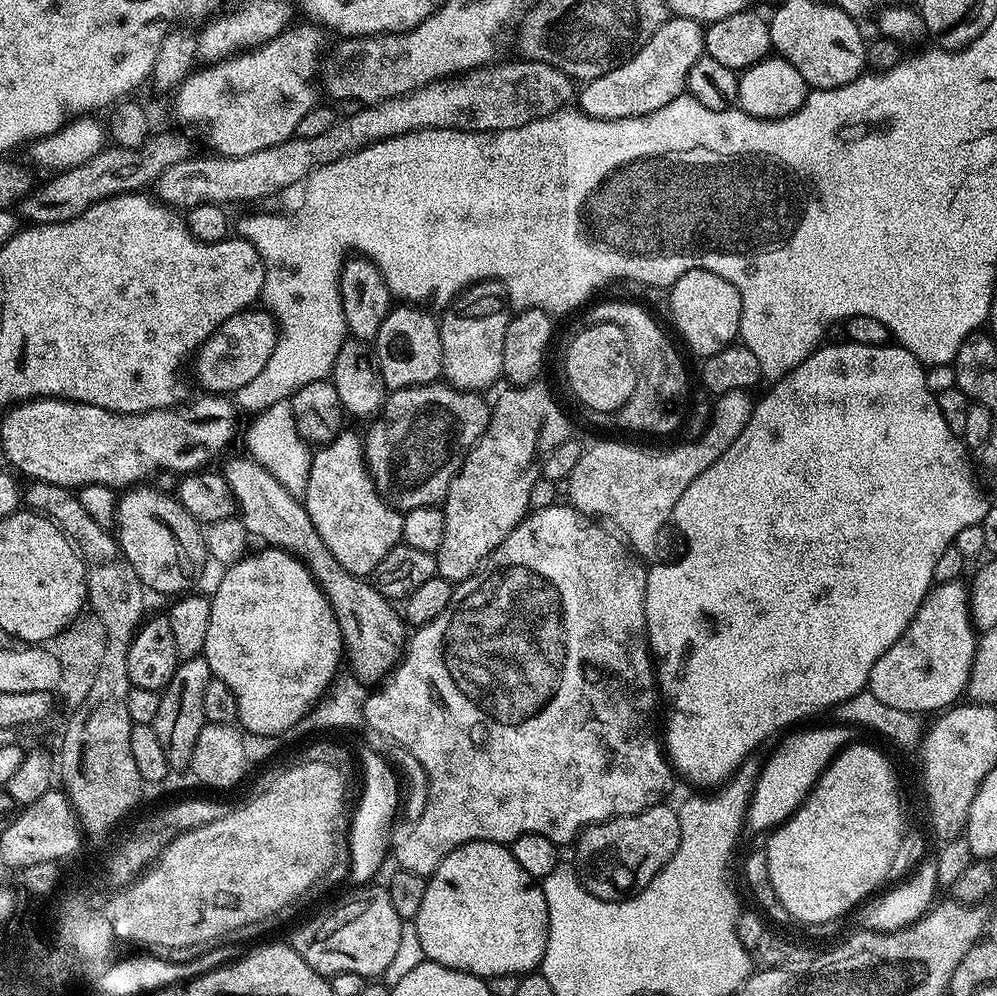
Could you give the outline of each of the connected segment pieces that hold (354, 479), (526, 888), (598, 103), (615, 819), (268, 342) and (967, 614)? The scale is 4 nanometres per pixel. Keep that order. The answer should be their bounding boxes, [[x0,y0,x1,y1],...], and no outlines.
[[302,431,404,578],[414,840,548,978],[579,15,705,120],[574,802,680,900],[195,306,281,394],[867,582,978,714]]

